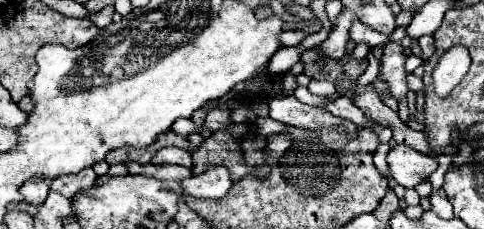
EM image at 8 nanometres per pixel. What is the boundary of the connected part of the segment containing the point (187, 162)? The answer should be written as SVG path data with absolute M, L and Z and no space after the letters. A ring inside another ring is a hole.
M162 148L156 152L156 156L150 160L152 164L180 164L190 168L192 166L192 158L186 150L182 148Z

